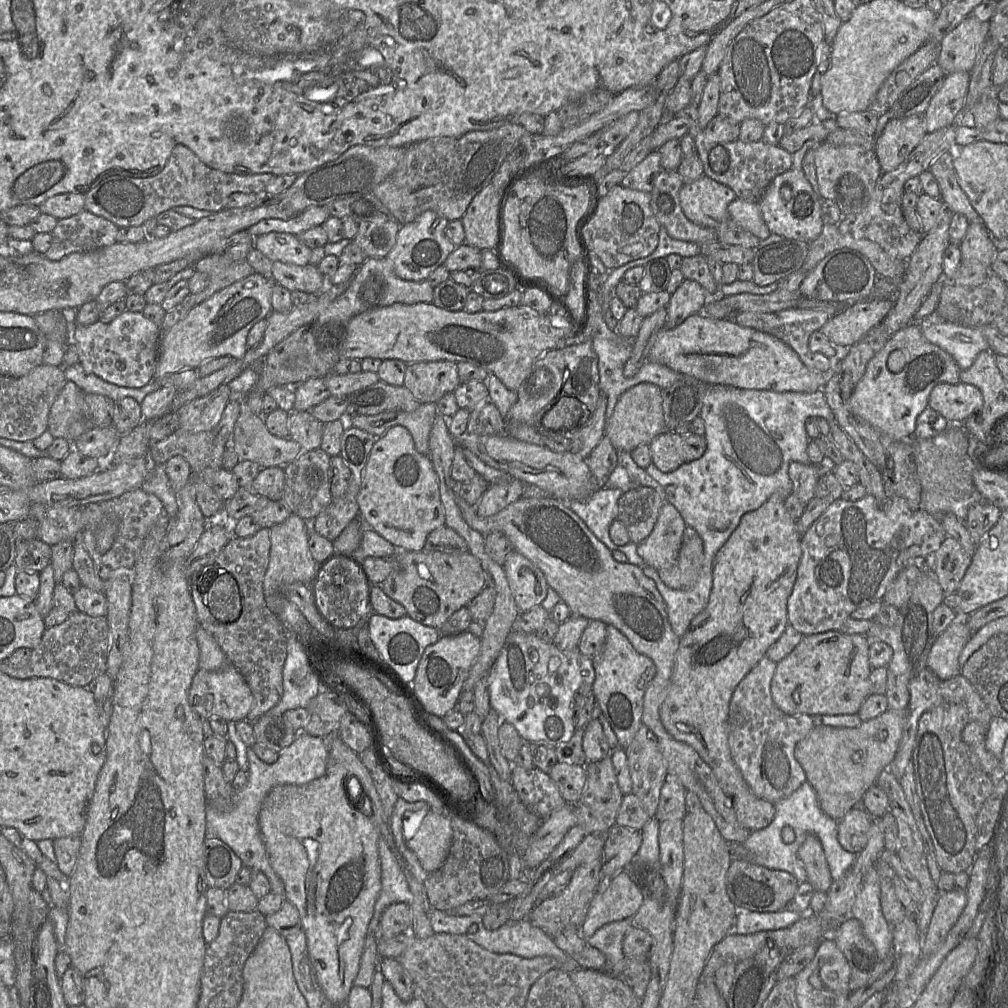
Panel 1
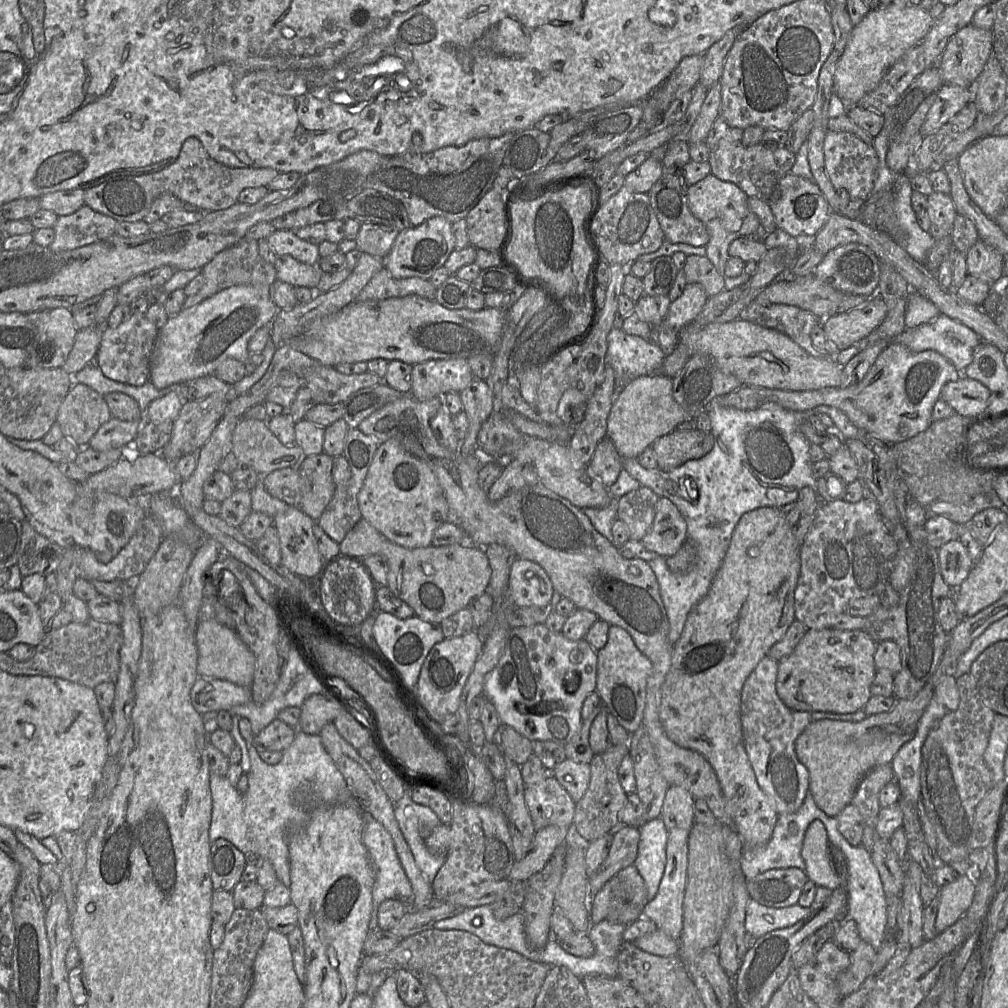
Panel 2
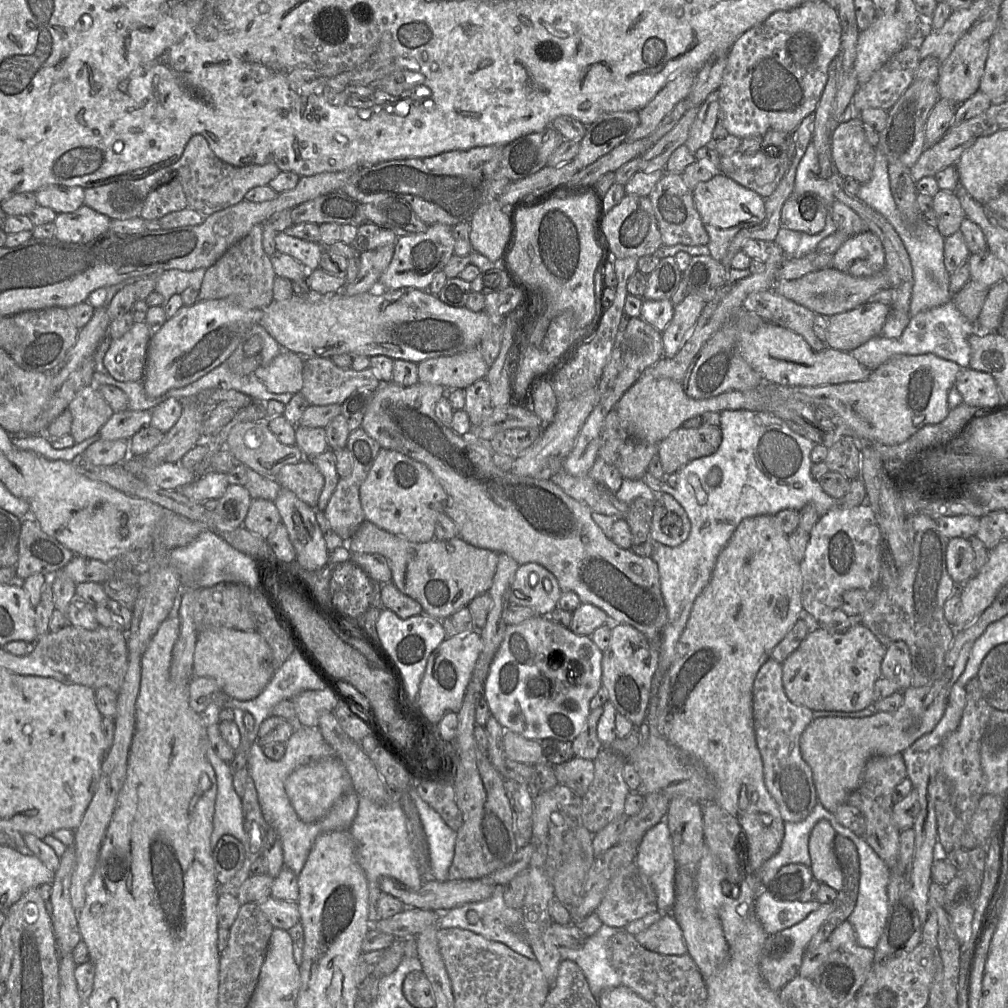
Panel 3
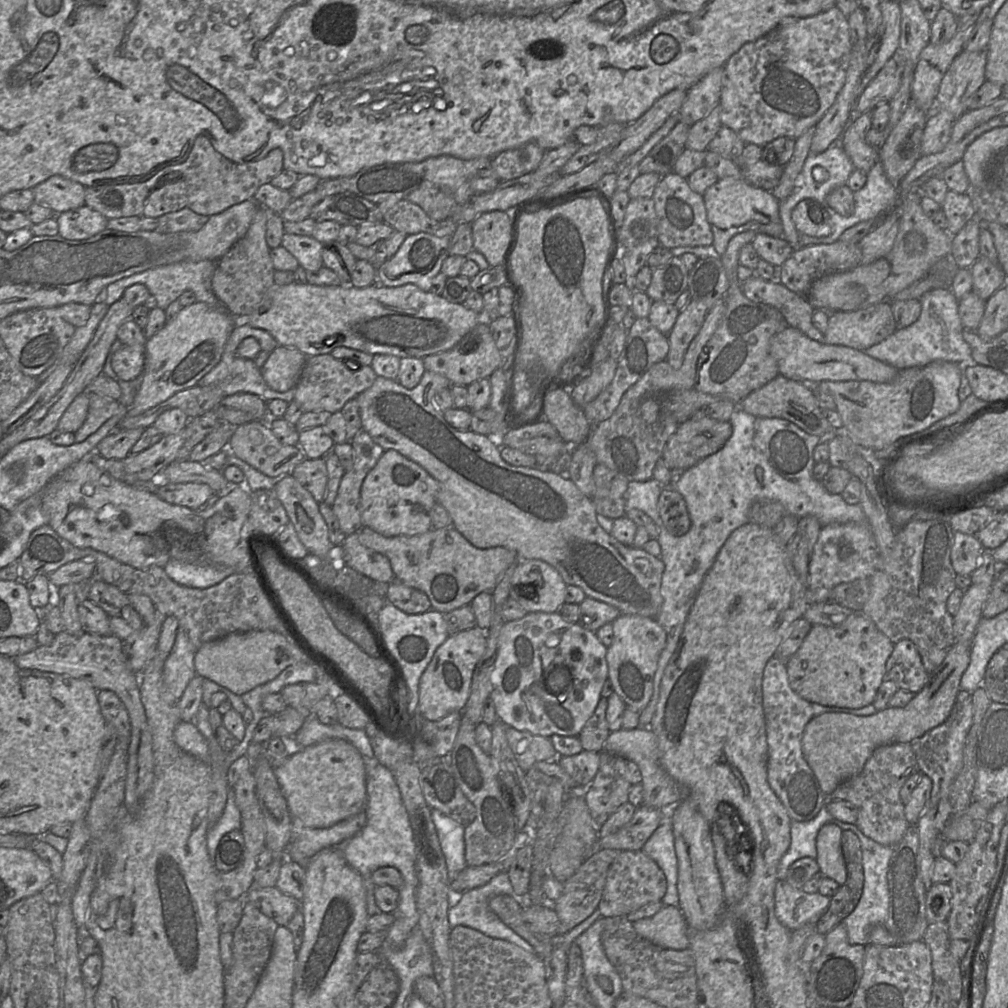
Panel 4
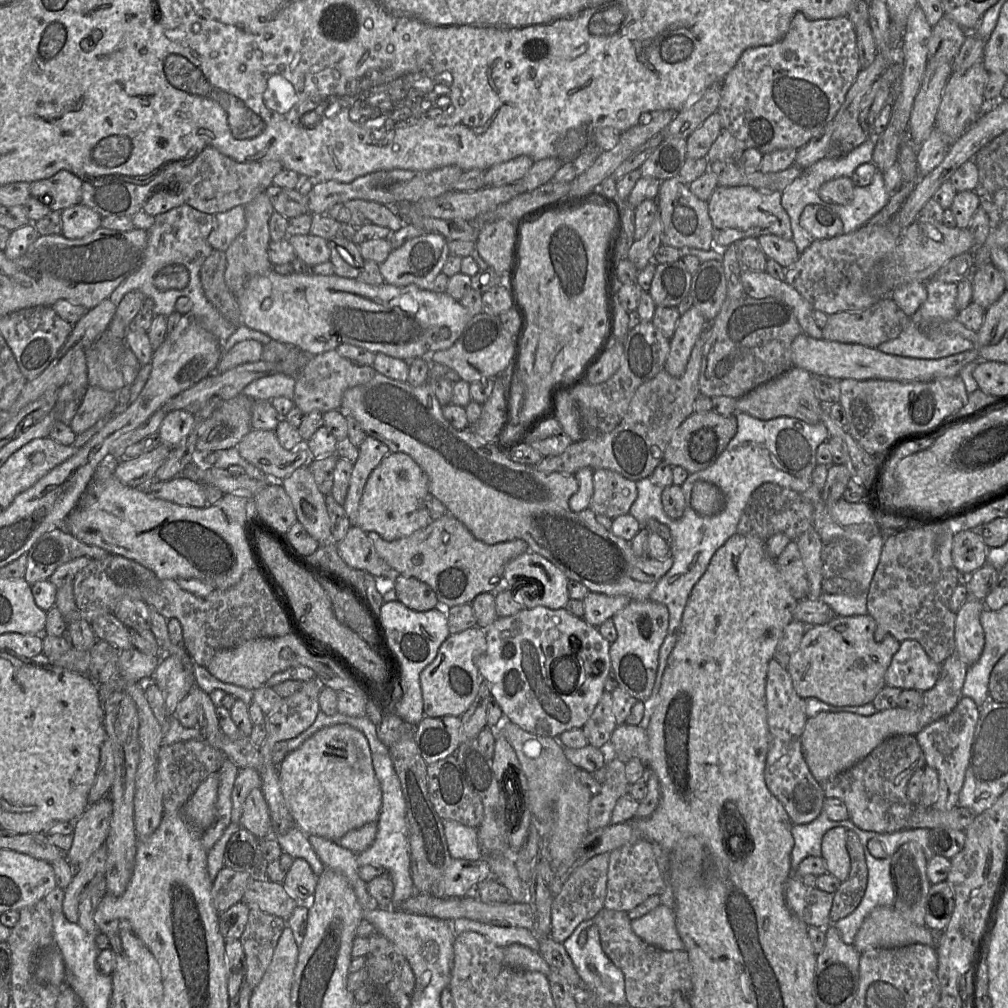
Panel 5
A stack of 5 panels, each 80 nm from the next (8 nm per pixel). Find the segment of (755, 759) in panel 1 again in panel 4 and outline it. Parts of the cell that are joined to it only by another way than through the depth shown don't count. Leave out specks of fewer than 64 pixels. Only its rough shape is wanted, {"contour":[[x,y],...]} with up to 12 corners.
{"contour":[[786,665],[763,670],[768,784],[792,821],[828,800],[801,748],[814,717]]}

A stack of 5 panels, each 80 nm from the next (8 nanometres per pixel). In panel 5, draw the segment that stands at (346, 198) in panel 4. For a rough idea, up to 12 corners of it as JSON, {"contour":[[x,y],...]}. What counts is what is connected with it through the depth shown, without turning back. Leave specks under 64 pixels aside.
{"contour":[[362,199],[337,203],[326,214],[355,228],[405,225],[394,208]]}

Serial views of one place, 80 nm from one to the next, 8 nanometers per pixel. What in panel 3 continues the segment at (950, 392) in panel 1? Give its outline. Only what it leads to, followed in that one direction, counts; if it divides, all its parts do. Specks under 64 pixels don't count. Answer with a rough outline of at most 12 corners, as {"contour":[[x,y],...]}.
{"contour":[[969,367],[954,387],[962,403],[983,408],[1001,401],[994,378]]}

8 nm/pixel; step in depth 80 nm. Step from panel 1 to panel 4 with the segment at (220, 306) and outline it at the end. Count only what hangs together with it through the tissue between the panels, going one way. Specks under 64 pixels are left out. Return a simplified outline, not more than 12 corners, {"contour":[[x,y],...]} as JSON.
{"contour":[[182,307],[147,339],[126,415],[197,385],[220,362],[235,319]]}

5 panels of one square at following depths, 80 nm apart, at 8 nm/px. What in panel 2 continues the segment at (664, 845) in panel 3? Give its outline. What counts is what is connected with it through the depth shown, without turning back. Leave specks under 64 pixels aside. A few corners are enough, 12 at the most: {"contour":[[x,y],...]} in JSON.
{"contour":[[660,817],[639,831],[633,866],[650,900],[664,873],[669,831]]}

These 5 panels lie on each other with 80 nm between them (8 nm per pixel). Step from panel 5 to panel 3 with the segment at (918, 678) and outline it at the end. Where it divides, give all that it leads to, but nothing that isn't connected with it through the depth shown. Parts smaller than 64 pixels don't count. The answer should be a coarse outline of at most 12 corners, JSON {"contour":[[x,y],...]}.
{"contour":[[905,642],[887,647],[882,677],[901,691],[911,686],[912,663]]}

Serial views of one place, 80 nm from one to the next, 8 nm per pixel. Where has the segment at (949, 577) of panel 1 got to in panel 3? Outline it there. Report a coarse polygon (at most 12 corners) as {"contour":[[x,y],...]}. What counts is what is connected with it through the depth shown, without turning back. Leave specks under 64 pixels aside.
{"contour":[[950,538],[946,567],[954,583],[975,573],[969,539]]}

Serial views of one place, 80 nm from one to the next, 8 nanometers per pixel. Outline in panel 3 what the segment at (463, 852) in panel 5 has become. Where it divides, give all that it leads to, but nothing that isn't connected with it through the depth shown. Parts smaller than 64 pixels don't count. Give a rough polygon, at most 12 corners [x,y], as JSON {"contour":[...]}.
{"contour":[[416,783],[408,794],[427,840],[425,878],[446,881],[457,831],[422,800]]}

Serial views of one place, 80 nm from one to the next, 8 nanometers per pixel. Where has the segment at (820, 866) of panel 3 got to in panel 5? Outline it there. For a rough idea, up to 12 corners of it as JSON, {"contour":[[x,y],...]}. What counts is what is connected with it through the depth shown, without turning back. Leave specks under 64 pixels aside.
{"contour":[[829,829],[822,838],[821,857],[827,872],[841,882],[851,862],[847,829]]}

